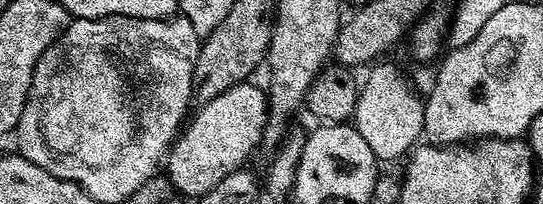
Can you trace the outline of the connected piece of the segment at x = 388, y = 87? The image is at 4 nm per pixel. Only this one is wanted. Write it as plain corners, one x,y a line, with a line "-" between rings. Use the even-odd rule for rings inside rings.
384,62
376,63
367,73
368,76
362,81
357,93
356,112
353,117
353,125
359,132
363,140
366,141
367,146
371,148
372,154
375,155
378,161
385,162
385,160
395,160
402,156
402,158
420,141
422,134
424,133
425,126
425,106
422,95
418,95
416,90
409,84
404,74
393,64
383,64

